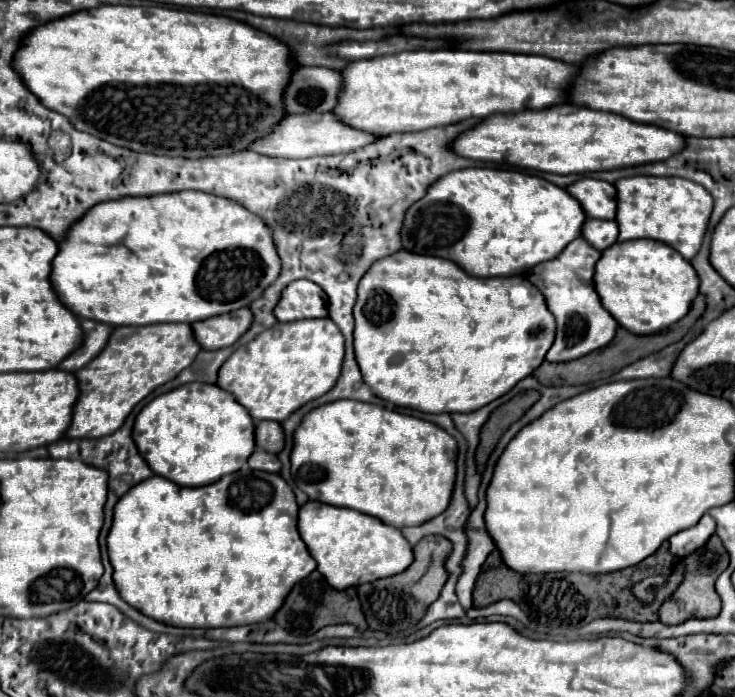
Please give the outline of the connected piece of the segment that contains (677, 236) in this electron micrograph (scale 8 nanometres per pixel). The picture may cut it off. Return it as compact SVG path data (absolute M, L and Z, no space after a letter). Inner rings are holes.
M672 176L620 178L614 186L618 190L616 222L620 228L620 242L634 238L652 238L676 248L686 260L694 258L694 254L700 250L712 212L712 196L706 188L692 180Z

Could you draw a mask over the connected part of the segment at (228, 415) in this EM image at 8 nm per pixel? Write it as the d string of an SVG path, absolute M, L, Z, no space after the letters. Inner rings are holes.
M190 382L148 402L136 416L132 438L140 456L148 462L154 474L160 474L178 486L202 486L212 484L220 476L232 474L246 464L248 456L254 452L254 420L232 394L224 392L216 384Z

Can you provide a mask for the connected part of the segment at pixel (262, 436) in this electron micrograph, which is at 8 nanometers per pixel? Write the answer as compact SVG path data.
M256 422L256 448L278 454L284 446L282 426L276 422Z

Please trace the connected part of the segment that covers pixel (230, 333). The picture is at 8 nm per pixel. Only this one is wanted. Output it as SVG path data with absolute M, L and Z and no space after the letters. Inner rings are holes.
M248 308L228 312L226 316L212 316L208 320L198 320L192 324L196 342L204 350L218 350L232 346L252 324L252 314Z

